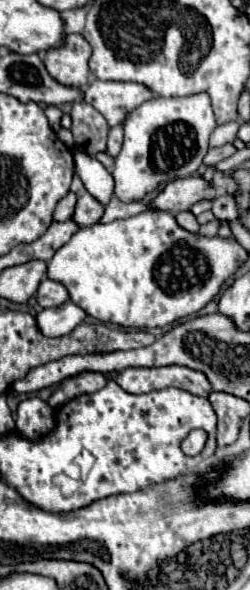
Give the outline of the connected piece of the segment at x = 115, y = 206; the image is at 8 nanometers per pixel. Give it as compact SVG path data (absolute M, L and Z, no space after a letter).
M116 197L110 199L110 203L106 205L106 211L100 219L100 223L110 223L114 219L126 219L126 217L132 217L132 215L138 215L142 211L150 211L152 207L146 203L146 201L136 201L136 203L124 203Z

